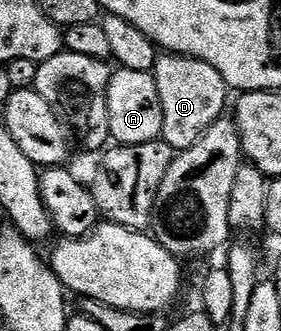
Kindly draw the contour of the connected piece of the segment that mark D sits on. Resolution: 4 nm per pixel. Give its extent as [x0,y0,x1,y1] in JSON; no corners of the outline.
[151,54,225,153]

